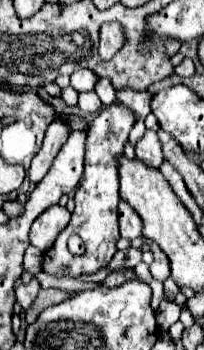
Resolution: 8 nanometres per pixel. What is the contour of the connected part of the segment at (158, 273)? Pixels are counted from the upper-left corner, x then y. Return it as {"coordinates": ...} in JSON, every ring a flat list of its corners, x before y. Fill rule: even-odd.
{"coordinates":[[151,244,151,252,153,252,153,256,155,256,153,264,149,266,151,276,153,276,155,280,165,282,165,280,169,278,169,274,171,274,171,270,169,270,169,260,167,260,165,252,161,252,161,248,159,248,157,244]]}

